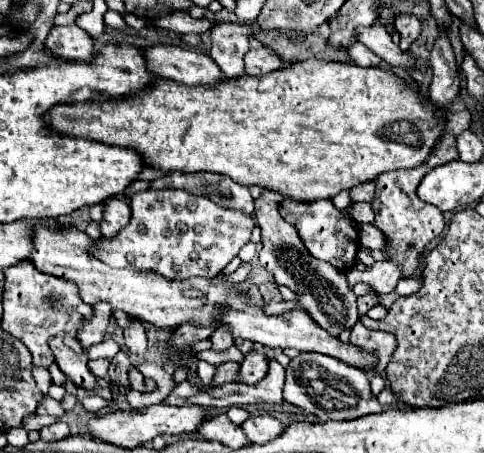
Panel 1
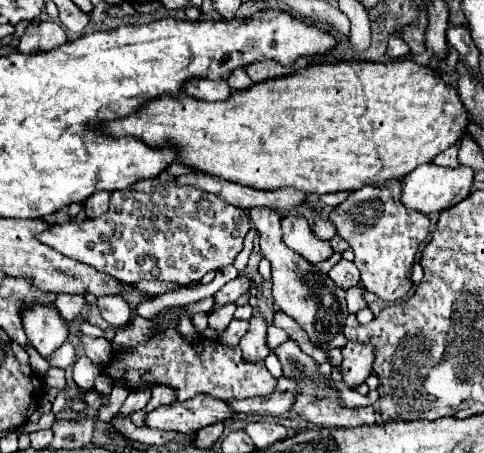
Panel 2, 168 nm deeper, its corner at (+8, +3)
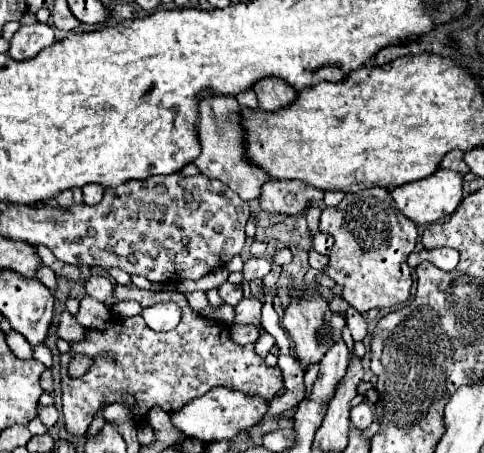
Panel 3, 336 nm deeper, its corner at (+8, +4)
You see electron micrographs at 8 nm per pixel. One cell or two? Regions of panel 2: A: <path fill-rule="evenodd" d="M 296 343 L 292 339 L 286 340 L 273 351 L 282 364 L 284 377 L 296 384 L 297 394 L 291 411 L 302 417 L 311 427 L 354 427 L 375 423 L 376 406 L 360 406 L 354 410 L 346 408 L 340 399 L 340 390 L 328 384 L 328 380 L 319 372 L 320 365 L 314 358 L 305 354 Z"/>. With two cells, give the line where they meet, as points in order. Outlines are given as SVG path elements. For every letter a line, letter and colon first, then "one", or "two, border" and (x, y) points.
A: one

